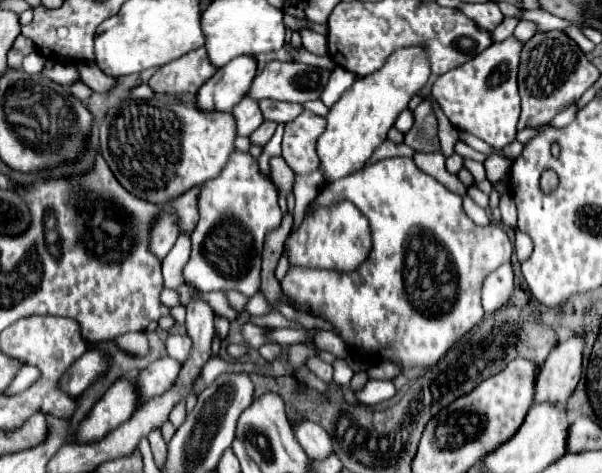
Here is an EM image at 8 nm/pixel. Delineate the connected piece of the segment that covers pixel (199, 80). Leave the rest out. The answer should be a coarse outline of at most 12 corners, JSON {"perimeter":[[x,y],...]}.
{"perimeter":[[206,50],[160,66],[148,84],[158,96],[190,102],[214,74]]}

